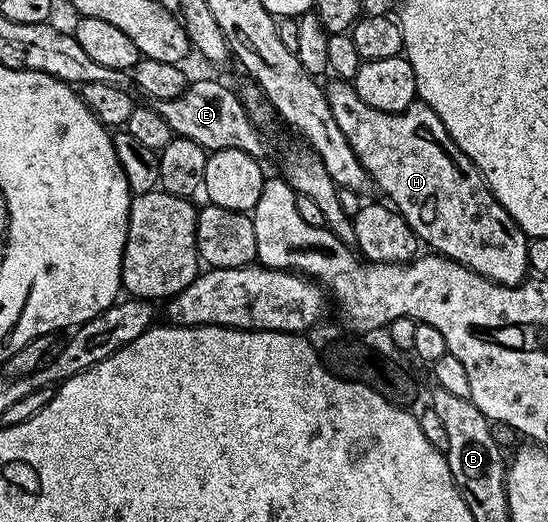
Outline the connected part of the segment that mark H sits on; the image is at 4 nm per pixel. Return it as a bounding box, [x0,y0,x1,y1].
[326,79,529,285]

